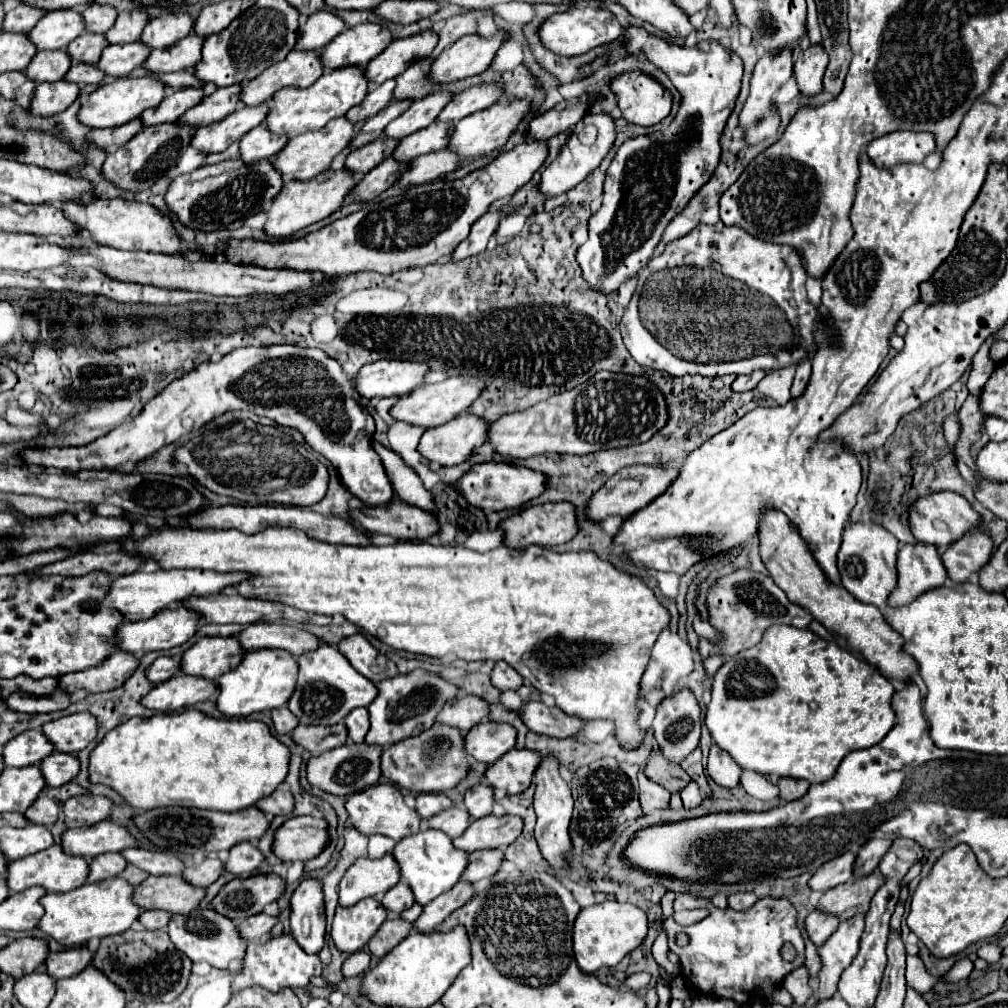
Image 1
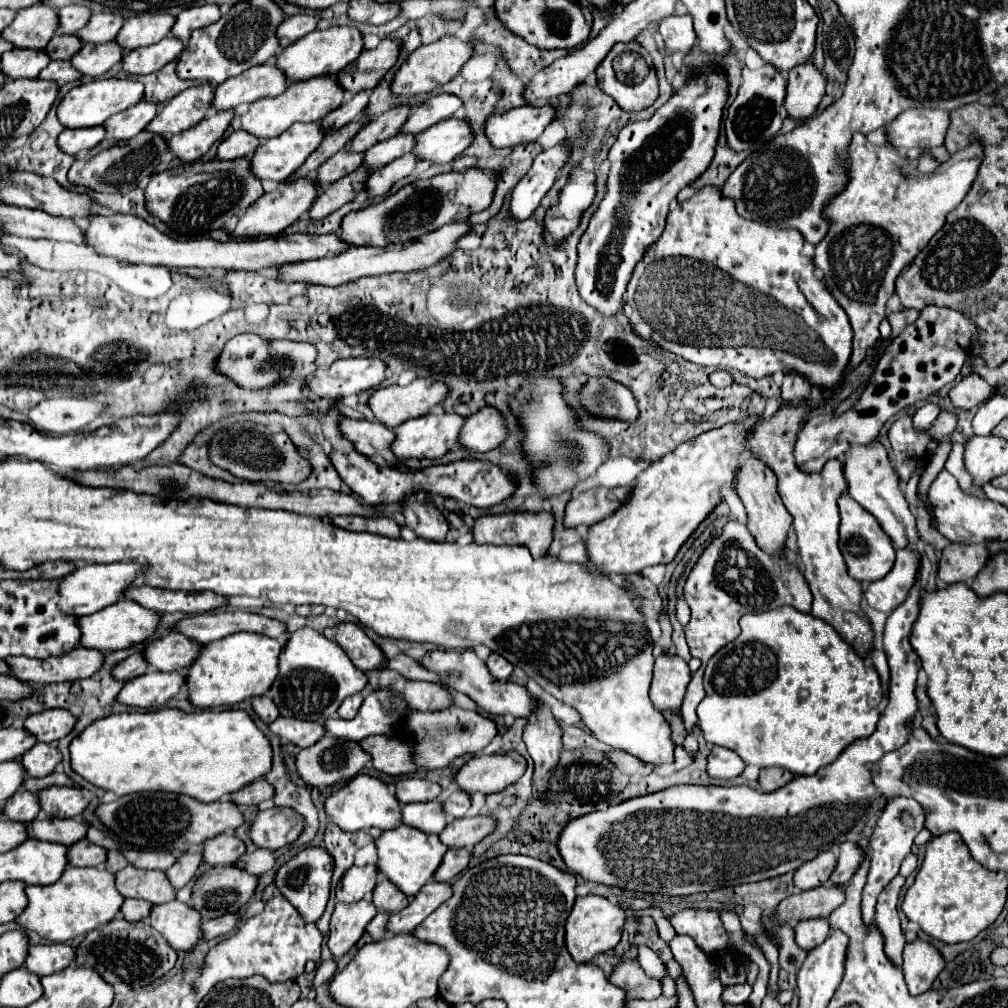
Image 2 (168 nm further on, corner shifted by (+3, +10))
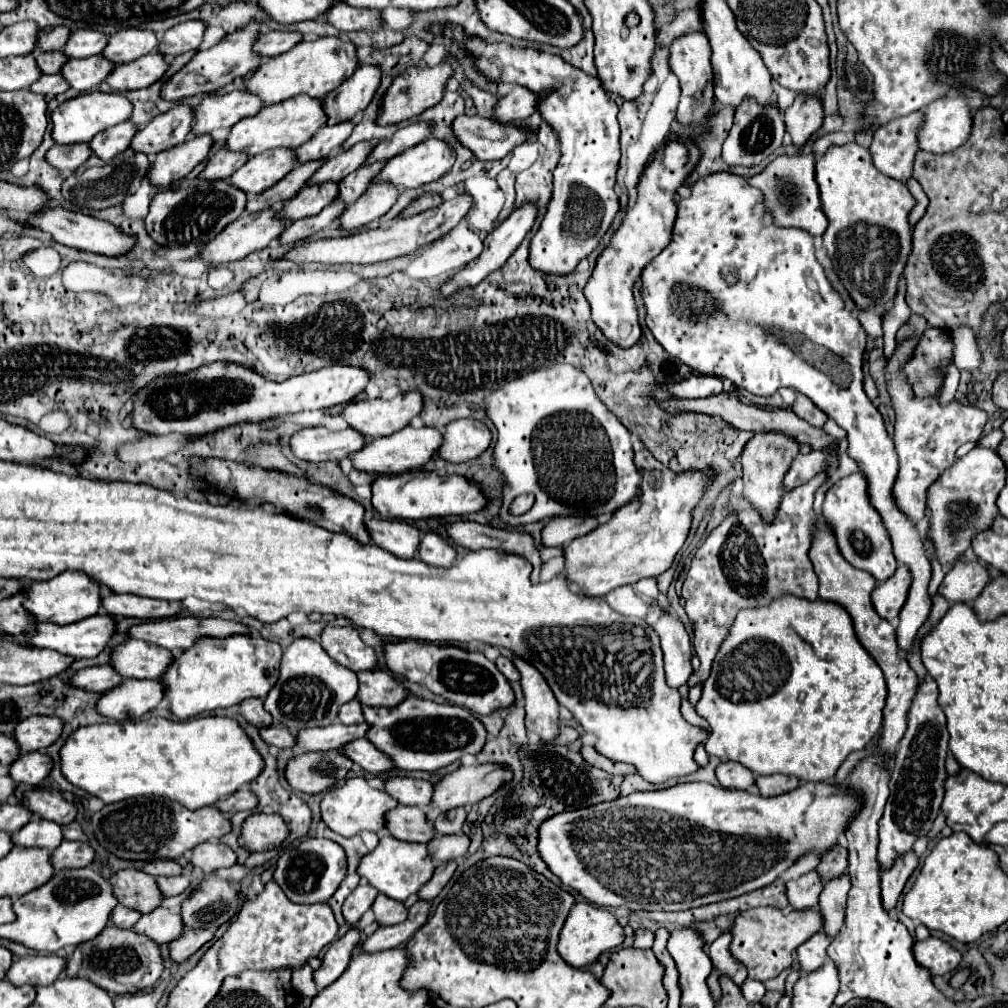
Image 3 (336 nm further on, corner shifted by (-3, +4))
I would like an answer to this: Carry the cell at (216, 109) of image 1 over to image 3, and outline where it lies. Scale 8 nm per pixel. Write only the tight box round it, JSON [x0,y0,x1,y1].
[131,104,193,156]

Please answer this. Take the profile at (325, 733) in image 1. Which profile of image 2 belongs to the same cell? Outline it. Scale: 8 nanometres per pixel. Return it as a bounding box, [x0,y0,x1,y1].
[269,718,323,748]

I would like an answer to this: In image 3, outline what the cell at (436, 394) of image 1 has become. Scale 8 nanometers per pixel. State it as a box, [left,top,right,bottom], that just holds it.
[343,390,423,438]

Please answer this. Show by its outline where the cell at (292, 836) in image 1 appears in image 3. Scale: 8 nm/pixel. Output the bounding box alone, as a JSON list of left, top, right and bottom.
[239,814,289,852]

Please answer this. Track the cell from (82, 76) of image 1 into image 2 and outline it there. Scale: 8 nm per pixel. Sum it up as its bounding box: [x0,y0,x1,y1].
[39,60,81,84]

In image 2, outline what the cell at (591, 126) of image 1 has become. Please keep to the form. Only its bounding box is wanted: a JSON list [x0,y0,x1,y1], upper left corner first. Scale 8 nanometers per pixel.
[509,142,567,222]

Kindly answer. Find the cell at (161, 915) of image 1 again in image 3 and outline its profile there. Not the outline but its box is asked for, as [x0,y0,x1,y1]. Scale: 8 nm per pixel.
[111,904,141,928]

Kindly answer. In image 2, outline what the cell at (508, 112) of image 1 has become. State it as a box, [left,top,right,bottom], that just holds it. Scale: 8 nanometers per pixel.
[413,118,471,164]

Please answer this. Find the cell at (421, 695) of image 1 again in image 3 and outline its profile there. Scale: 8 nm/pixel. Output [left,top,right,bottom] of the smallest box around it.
[297,724,369,752]

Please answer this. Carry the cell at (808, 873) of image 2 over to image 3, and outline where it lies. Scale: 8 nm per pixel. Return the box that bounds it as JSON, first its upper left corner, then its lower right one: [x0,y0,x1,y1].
[787,870,825,910]

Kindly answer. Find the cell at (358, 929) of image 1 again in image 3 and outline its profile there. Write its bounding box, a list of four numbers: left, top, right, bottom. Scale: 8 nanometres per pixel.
[313,928,361,988]

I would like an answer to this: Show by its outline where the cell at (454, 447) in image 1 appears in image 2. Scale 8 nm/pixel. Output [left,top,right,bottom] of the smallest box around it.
[391,414,463,460]

